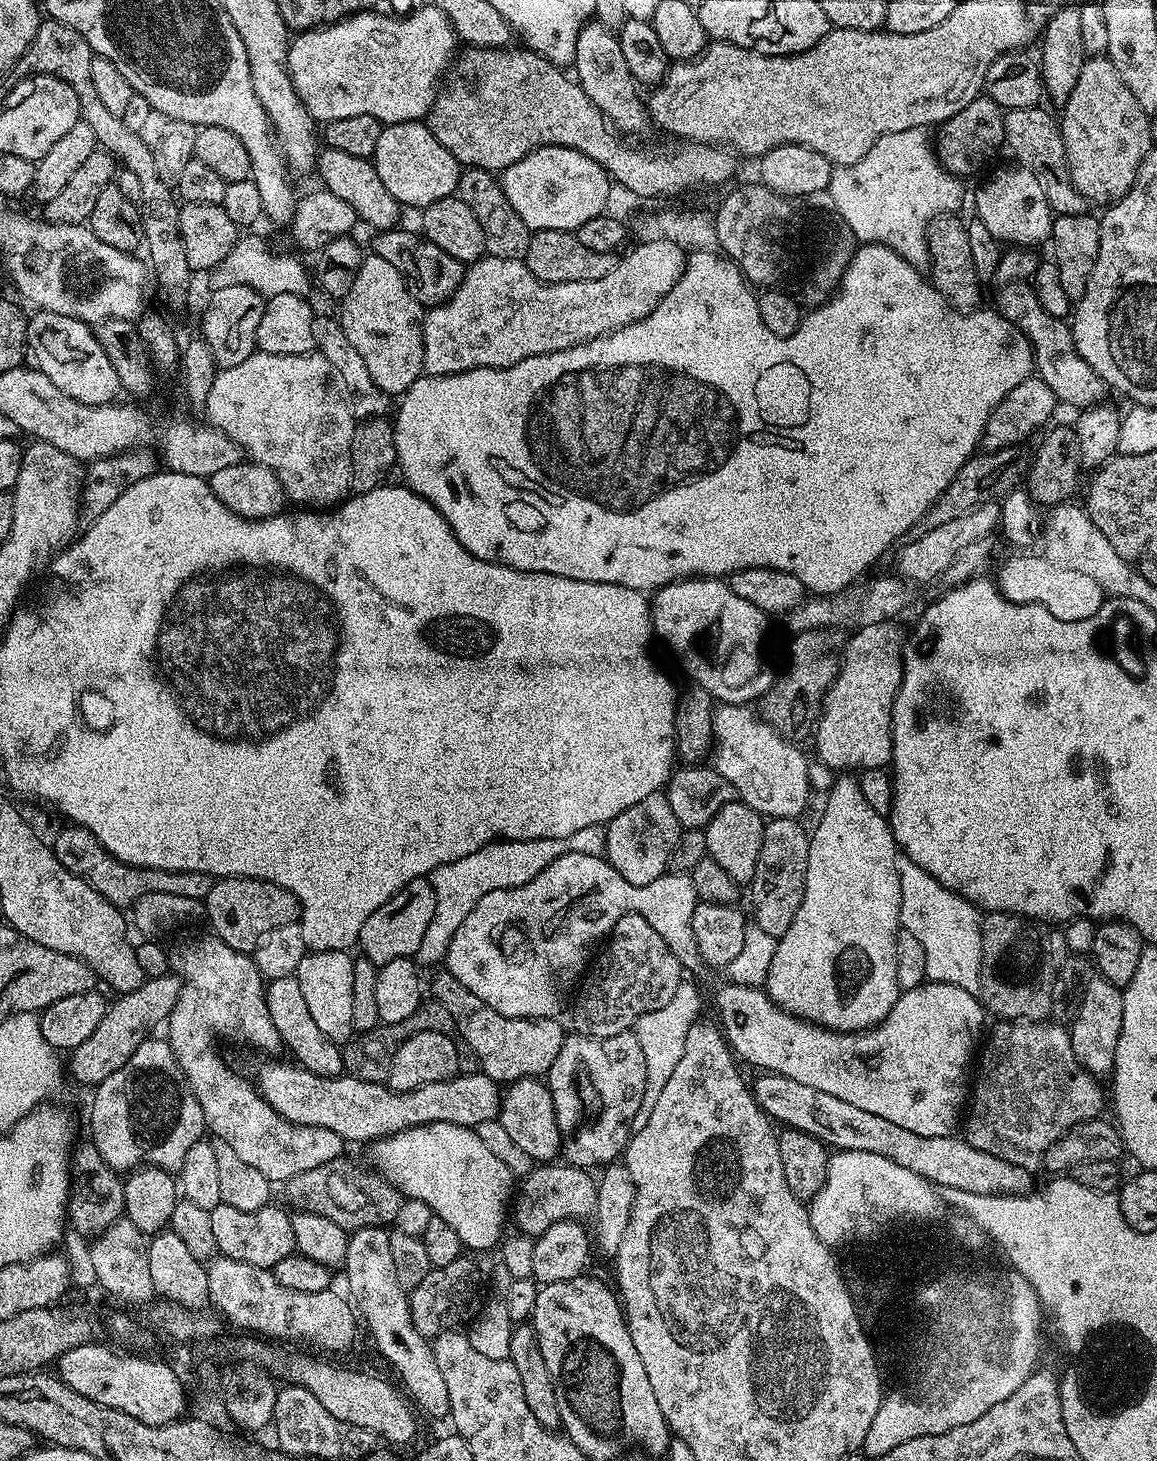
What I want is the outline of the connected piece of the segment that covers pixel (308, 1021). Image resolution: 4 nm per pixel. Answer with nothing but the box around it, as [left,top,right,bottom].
[264,975,344,1076]

